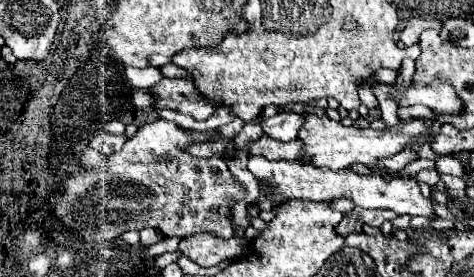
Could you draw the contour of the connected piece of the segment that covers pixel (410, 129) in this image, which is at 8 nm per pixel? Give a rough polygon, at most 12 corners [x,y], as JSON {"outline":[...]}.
{"outline":[[305,114],[301,162],[349,168],[393,156],[429,134],[423,120],[347,128]]}

